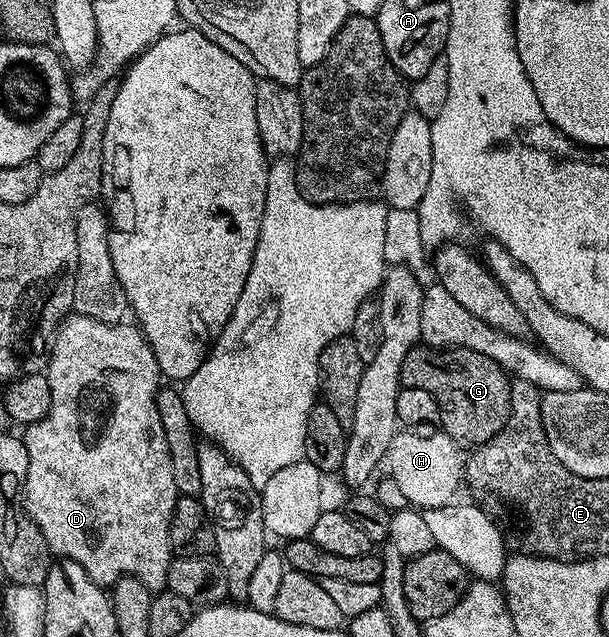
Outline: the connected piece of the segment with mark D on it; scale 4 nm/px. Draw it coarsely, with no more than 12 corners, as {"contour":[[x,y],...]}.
{"contour":[[70,313],[23,498],[156,593],[179,492],[144,334]]}

